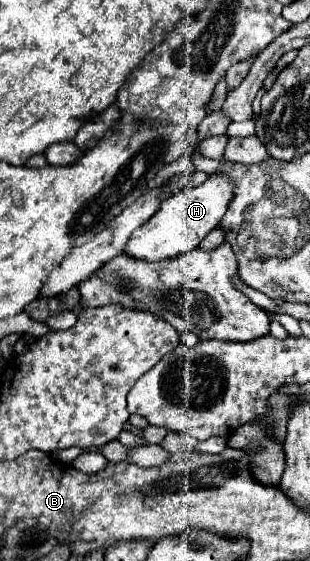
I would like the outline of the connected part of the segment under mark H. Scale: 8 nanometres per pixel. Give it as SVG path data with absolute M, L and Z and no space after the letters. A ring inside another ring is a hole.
M216 173L208 175L202 185L182 189L174 197L170 197L168 203L162 203L158 213L134 231L130 243L124 247L124 253L146 261L160 261L192 251L220 223L226 207L230 205L230 199L234 199L234 179Z

